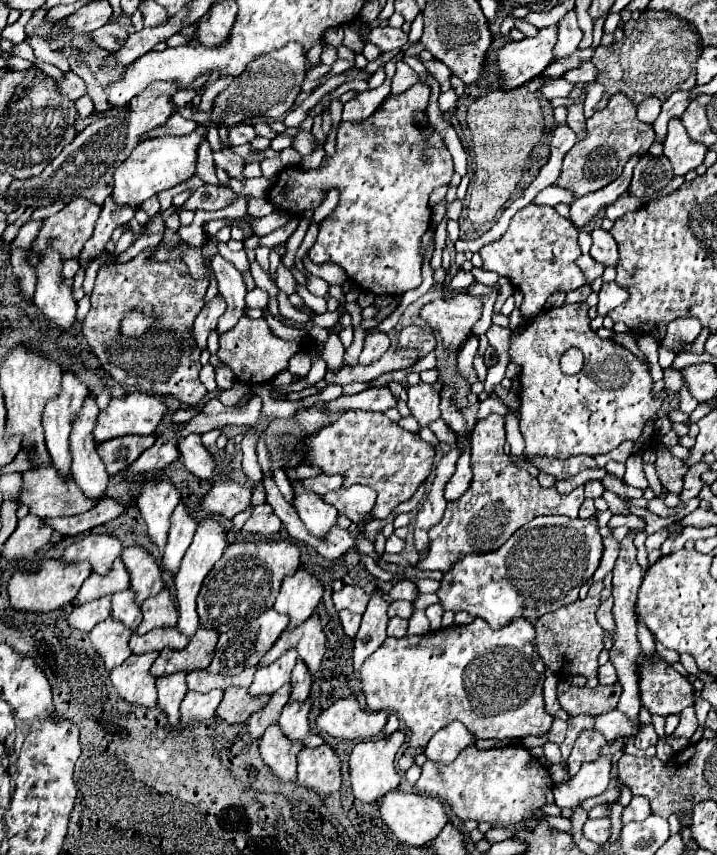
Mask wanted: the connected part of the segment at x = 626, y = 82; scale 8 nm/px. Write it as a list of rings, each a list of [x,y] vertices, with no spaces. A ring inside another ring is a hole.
[[[645,9],[637,21],[629,19],[623,25],[623,41],[615,41],[605,51],[595,51],[593,63],[599,71],[597,81],[603,85],[603,97],[597,103],[595,111],[607,107],[609,97],[623,93],[627,95],[635,105],[639,105],[639,99],[657,97],[665,101],[673,91],[679,89],[679,85],[685,83],[685,79],[691,77],[695,55],[701,53],[701,38],[693,25],[683,17],[677,17],[669,11],[653,11]]]

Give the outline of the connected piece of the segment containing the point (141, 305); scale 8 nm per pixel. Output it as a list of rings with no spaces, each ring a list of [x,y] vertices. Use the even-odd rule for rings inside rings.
[[[155,248],[144,249],[123,265],[105,265],[99,269],[91,293],[91,309],[83,319],[81,331],[101,367],[123,387],[151,389],[155,395],[171,395],[181,403],[193,405],[193,401],[201,401],[207,393],[199,381],[201,349],[193,339],[193,321],[205,303],[209,281],[205,277],[193,279],[183,259],[157,261]],[[131,311],[157,317],[139,339],[119,335],[121,319]]]

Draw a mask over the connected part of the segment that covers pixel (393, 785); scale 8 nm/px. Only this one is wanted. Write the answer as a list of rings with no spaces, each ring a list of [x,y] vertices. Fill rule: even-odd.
[[[395,731],[389,737],[383,739],[369,739],[369,741],[361,741],[359,745],[355,745],[351,757],[349,757],[349,765],[351,765],[351,789],[355,799],[363,801],[363,803],[373,803],[377,799],[381,799],[385,793],[397,789],[401,775],[395,767],[395,755],[399,751],[399,747],[405,743],[405,731]]]

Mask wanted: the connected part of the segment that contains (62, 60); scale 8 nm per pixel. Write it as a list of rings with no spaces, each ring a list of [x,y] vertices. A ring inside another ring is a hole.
[[[28,37],[28,42],[38,61],[55,65],[64,73],[71,70],[67,59],[60,52],[51,50],[49,43],[41,39],[41,37]]]

